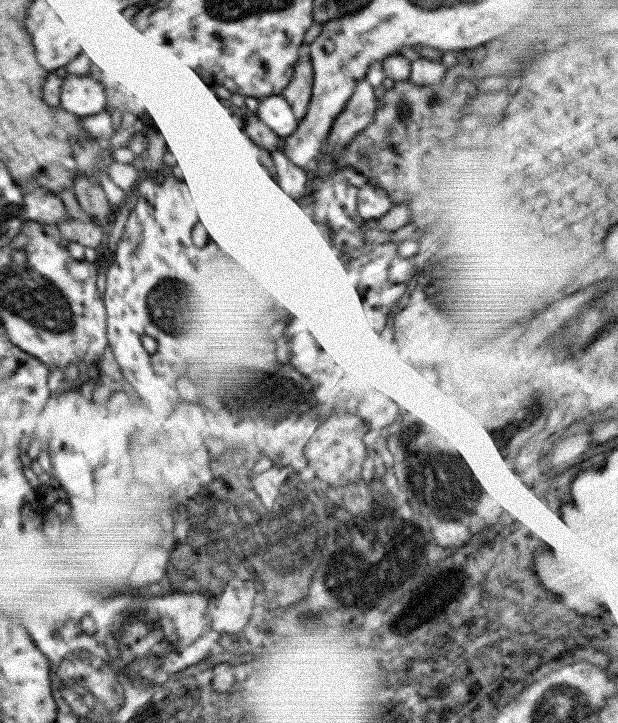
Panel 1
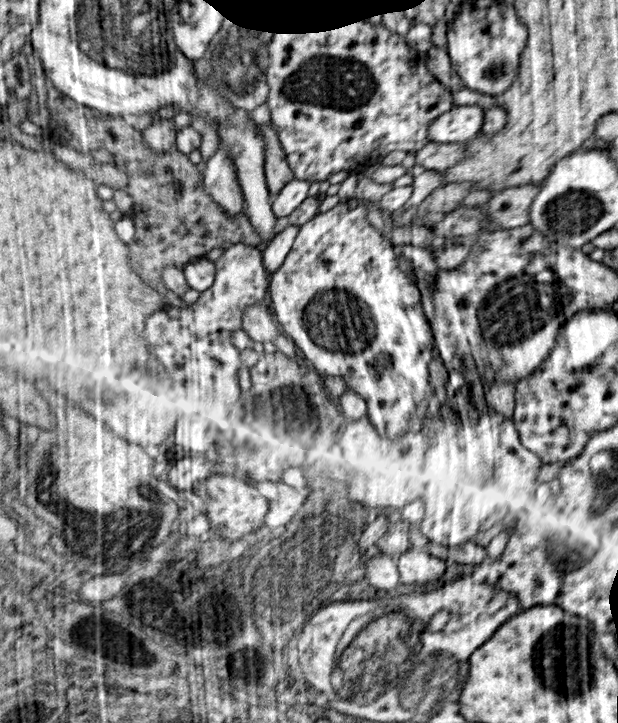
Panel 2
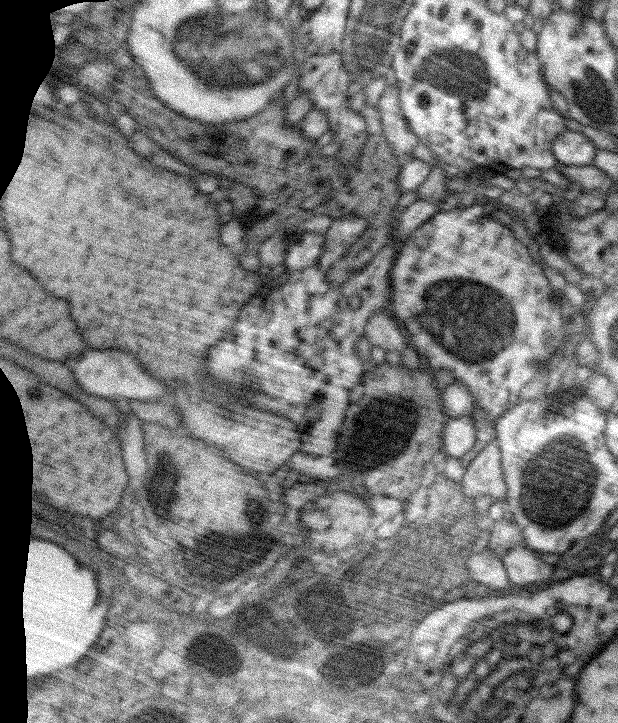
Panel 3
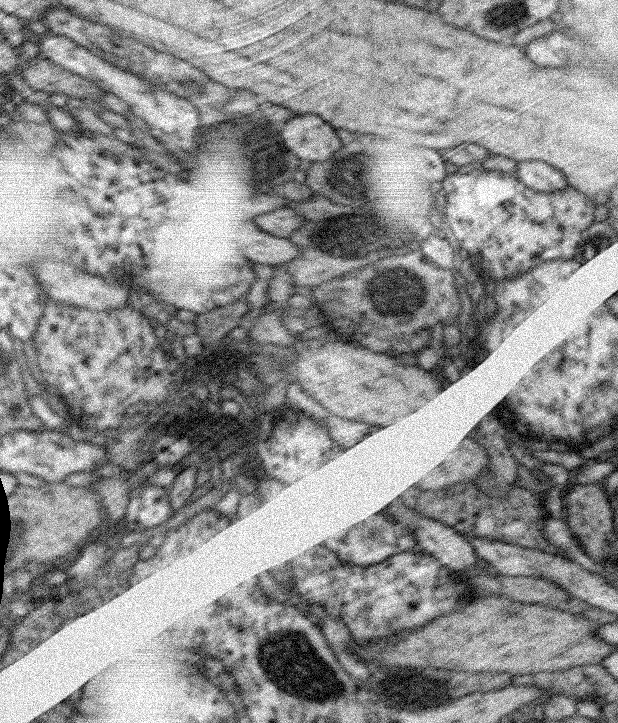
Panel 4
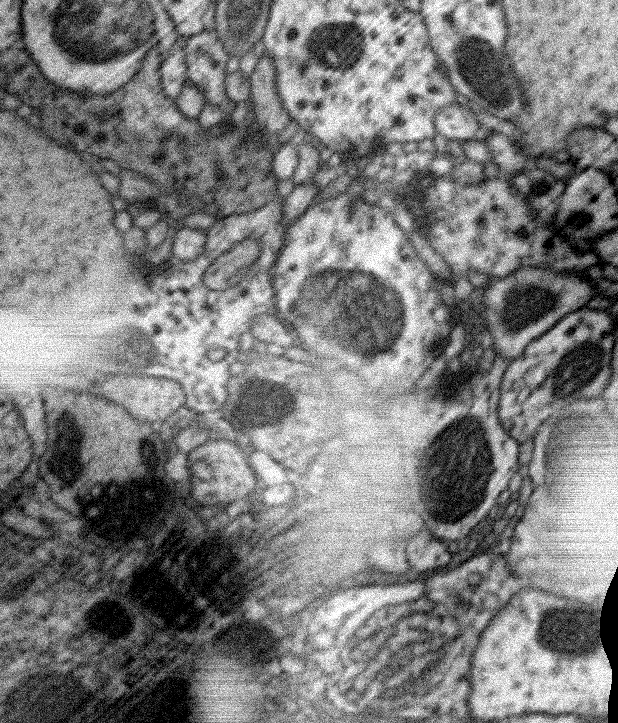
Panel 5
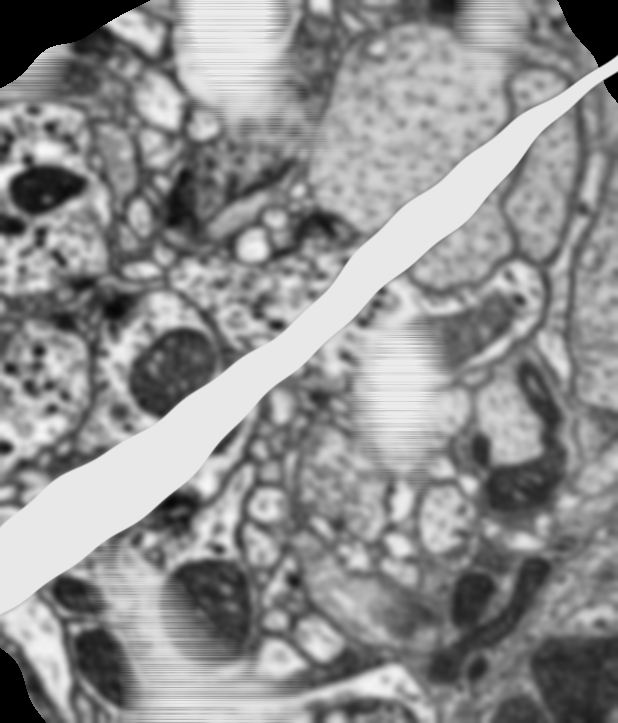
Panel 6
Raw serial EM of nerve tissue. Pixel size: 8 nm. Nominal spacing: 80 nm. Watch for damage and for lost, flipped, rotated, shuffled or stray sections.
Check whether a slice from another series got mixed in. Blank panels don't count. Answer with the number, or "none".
4

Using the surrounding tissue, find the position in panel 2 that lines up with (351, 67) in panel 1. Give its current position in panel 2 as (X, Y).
(229, 148)

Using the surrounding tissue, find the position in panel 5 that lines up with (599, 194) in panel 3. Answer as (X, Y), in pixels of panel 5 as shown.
(478, 170)

